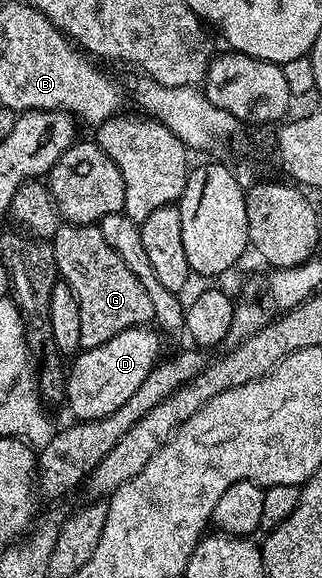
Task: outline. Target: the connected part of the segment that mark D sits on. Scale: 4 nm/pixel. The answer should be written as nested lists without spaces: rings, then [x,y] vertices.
[[[149,325],[133,326],[112,336],[112,340],[104,340],[104,344],[100,344],[96,348],[82,350],[73,359],[75,362],[71,366],[69,363],[66,375],[65,405],[70,406],[71,412],[75,414],[73,417],[87,422],[96,420],[100,416],[108,416],[108,412],[116,412],[116,408],[120,408],[120,404],[124,404],[124,400],[129,400],[132,392],[136,392],[136,388],[140,388],[140,384],[146,379],[148,372],[152,372],[152,368],[158,365],[160,361],[158,353],[162,350],[162,341],[164,341],[163,335],[157,329],[151,328]]]

